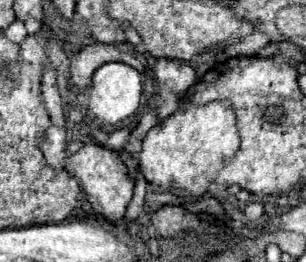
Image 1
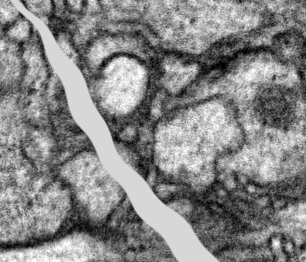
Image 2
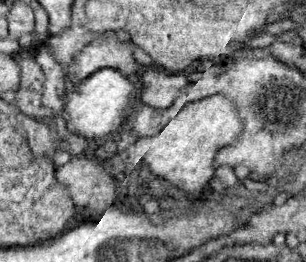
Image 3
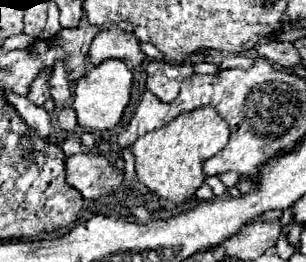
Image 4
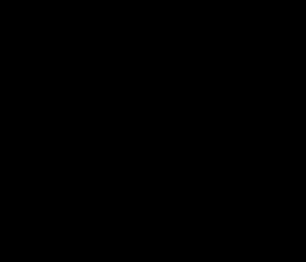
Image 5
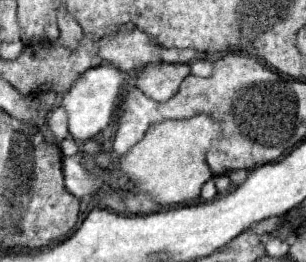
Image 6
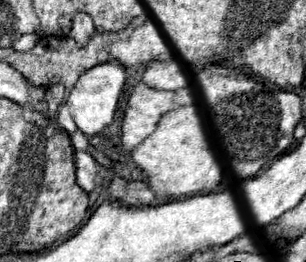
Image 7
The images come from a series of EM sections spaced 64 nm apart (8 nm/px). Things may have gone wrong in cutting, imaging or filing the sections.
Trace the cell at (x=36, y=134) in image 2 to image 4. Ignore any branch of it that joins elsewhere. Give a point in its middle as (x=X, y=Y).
(x=35, y=117)

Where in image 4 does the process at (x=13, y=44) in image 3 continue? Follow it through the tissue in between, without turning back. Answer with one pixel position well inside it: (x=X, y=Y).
(x=18, y=43)

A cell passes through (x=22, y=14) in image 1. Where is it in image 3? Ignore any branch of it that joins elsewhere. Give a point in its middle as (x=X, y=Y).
(x=22, y=21)

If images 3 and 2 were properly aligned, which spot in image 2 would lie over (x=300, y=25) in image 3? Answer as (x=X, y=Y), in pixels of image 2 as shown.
(x=304, y=24)

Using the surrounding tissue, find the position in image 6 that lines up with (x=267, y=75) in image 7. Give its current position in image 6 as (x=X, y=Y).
(x=280, y=66)

